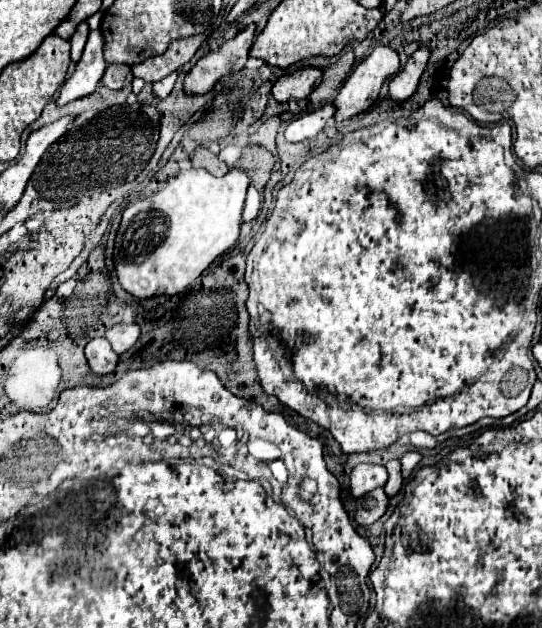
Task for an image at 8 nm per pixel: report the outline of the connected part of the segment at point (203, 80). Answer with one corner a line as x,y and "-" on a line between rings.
249,25
241,29
233,39
225,41
217,51
209,51
207,55
203,55
187,73
183,91
187,95
205,95
221,77
241,71
247,63
253,37
255,25

